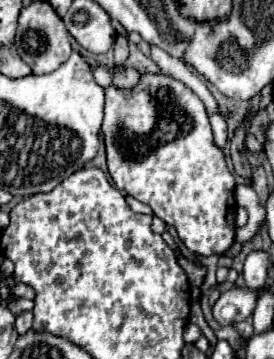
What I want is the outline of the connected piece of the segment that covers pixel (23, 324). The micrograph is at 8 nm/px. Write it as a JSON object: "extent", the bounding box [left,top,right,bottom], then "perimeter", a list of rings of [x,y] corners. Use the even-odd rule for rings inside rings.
{"extent":[16,310,34,334],"perimeter":[[[30,310],[20,312],[20,314],[16,316],[16,330],[18,330],[18,334],[28,332],[28,330],[32,328],[32,320],[34,320],[34,316],[32,316],[32,312],[30,312]]]}

